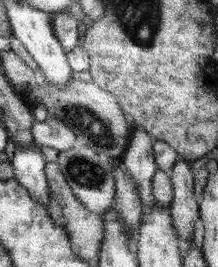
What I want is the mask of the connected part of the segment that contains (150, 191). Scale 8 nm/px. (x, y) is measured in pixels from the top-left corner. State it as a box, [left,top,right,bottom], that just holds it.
[120,127,159,209]

